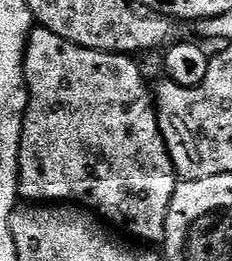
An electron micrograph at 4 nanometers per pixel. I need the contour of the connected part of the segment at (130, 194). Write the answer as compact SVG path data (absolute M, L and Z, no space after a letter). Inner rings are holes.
M39 25L33 26L32 30L28 32L28 45L24 49L24 84L28 86L28 108L24 114L24 128L20 138L19 194L23 198L25 195L28 198L25 200L28 201L67 201L72 205L83 205L85 208L99 213L109 224L117 223L118 226L125 227L136 238L133 240L143 241L148 245L160 245L164 241L166 217L170 209L170 201L176 192L178 176L160 132L159 123L155 121L140 123L140 67L132 59L135 58L128 53L95 51L86 49L82 45L74 45L70 41L58 37L58 33L50 33L50 29Z

